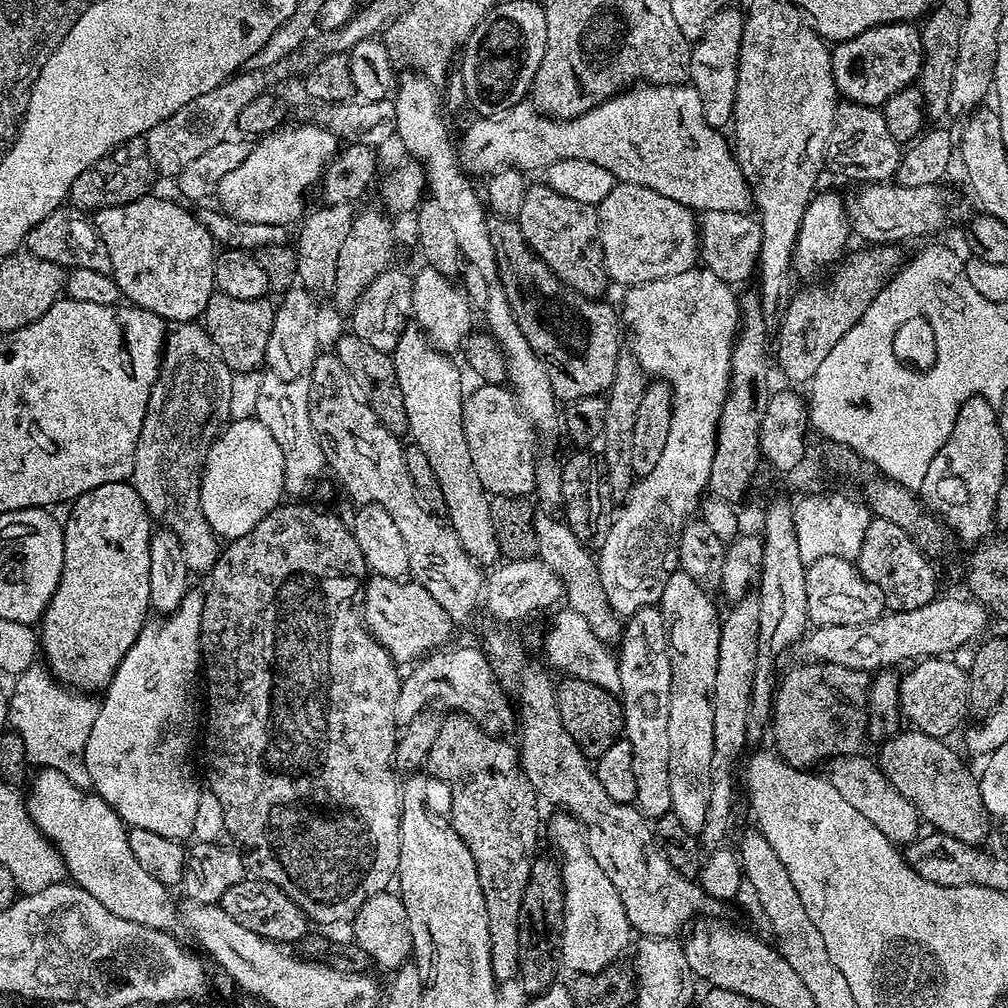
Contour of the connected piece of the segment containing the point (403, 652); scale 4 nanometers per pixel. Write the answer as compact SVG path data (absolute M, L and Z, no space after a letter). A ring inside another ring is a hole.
M375 574L367 577L362 588L362 619L368 633L400 666L411 665L433 650L443 649L454 628L450 614L446 614L446 610L442 610L442 606L438 606L430 594L426 594L421 584Z

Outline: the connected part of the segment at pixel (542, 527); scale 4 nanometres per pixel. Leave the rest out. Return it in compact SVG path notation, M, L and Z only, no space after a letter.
M537 515L534 522L534 534L538 536L536 556L543 564L550 566L550 570L562 582L563 599L566 604L568 600L567 607L580 614L582 618L586 618L586 622L590 624L590 630L602 643L609 646L615 645L621 637L622 620L610 606L606 592L602 590L602 578L596 565L597 557L593 555L587 544L578 542L574 530L570 530L568 523L559 515L556 516Z

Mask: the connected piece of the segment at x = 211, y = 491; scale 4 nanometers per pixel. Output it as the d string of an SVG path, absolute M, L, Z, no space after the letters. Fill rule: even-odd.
M255 418L232 420L220 430L216 441L210 446L208 457L204 460L204 473L200 476L200 497L202 498L202 514L206 514L206 522L210 522L213 532L225 541L242 538L242 534L250 534L266 514L270 514L281 503L285 495L283 480L283 454L274 435Z

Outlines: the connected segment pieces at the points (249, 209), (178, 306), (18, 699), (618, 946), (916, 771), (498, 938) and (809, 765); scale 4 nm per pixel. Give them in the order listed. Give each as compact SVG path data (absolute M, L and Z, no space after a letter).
M319 122L312 124L296 124L293 128L281 127L268 136L261 136L252 144L250 154L222 182L217 186L214 193L215 199L220 199L219 207L232 219L240 222L270 222L271 224L283 224L292 226L305 215L304 195L319 185L325 168L332 161L332 157L338 151L338 141L335 134L325 128Z
M156 195L143 196L126 206L110 206L98 210L91 217L92 227L102 238L102 242L106 242L112 267L110 275L114 282L118 282L120 295L129 305L152 312L173 325L196 322L203 317L206 302L210 302L216 287L214 266L218 245L195 211L187 212L183 203L175 204L172 200L163 200Z
M40 662L20 673L15 684L16 689L13 687L8 697L8 718L14 732L22 738L27 759L40 768L58 770L66 774L70 782L87 789L84 747L94 726L97 701L91 695L61 684Z
M563 810L555 814L557 816L549 824L547 821L546 836L556 847L555 855L564 883L564 933L560 936L560 959L563 967L573 968L572 972L576 974L600 972L613 967L628 944L630 925L626 910L622 898L618 898L618 890L614 890L614 882L610 882L598 862L594 862L594 854L590 854L579 820Z
M901 730L896 735L889 736L879 745L879 748L878 767L882 770L882 774L886 774L890 786L894 786L894 790L898 790L902 794L902 798L906 798L916 807L916 811L920 813L920 819L925 825L932 824L928 826L935 831L950 834L967 844L979 845L984 842L980 840L984 840L988 836L990 817L982 802L980 781L977 773L975 771L972 773L968 769L967 762L948 745L948 742L939 736L931 736L925 732Z
M448 714L440 721L440 729L438 730L438 738L434 738L434 746L430 746L430 754L426 761L427 771L432 771L442 783L448 784L448 788L452 791L452 817L450 823L452 828L458 834L458 838L462 838L466 842L466 846L470 850L470 854L476 863L478 870L478 882L482 886L482 898L486 898L486 918L488 919L488 929L490 930L490 962L492 969L496 975L497 981L504 982L515 977L518 973L518 910L522 902L522 894L526 890L526 882L530 878L530 870L532 869L532 861L537 859L536 843L539 842L540 836L542 840L542 820L540 824L540 808L538 797L534 786L530 782L530 778L526 778L524 767L520 764L520 753L515 743L507 744L507 739L491 736L485 728L480 727L468 716L459 714Z
M819 662L797 665L783 673L774 693L770 736L776 739L774 748L780 759L795 768L812 770L823 760L857 755L866 741L869 673Z

